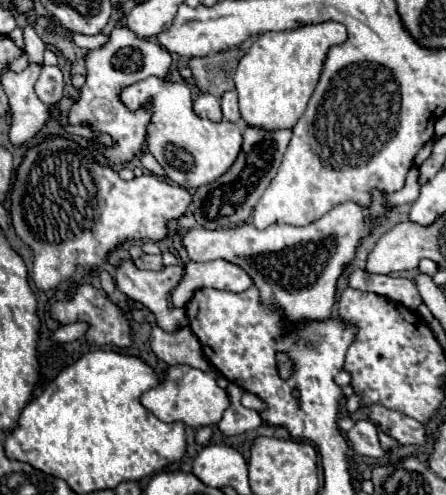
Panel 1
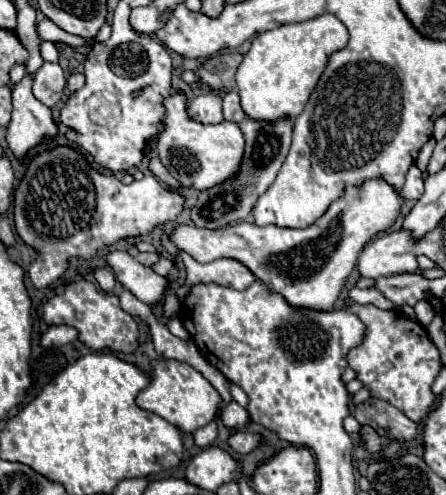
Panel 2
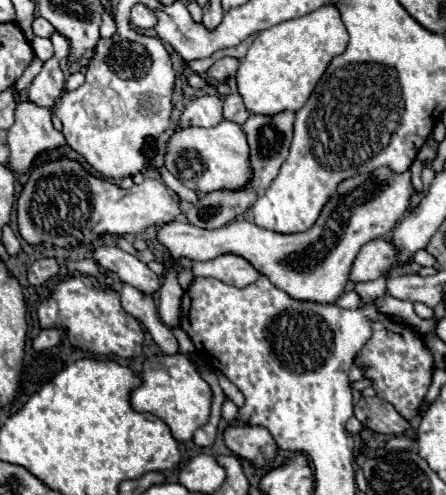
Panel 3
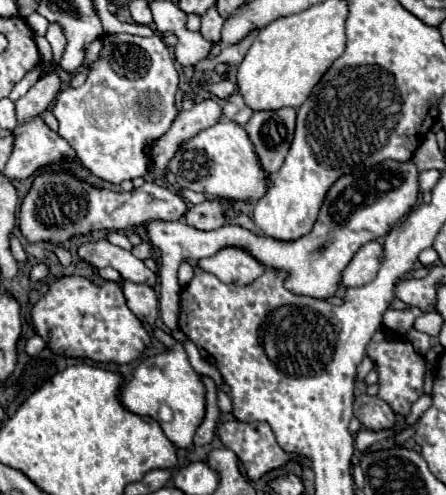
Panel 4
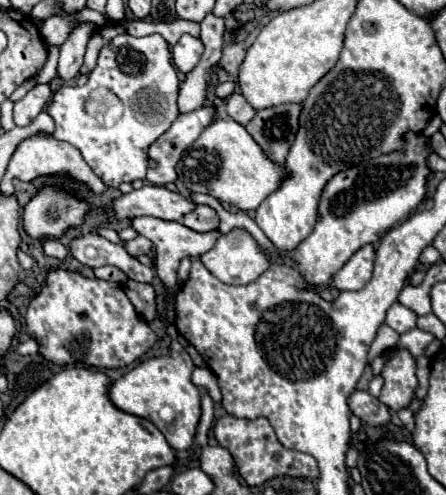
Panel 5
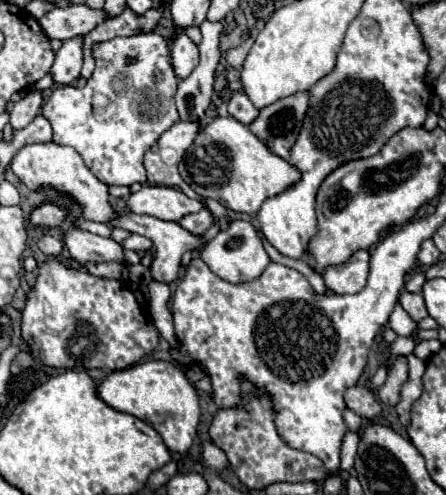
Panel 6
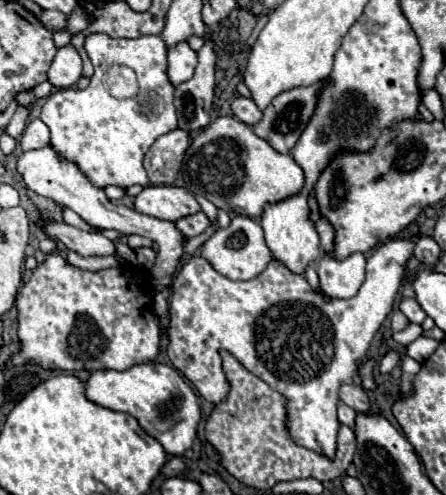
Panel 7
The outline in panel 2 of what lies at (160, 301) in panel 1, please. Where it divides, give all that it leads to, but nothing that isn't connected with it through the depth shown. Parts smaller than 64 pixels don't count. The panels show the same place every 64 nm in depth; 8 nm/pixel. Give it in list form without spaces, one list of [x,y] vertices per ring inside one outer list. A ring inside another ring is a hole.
[[[114,250],[106,254],[106,264],[114,270],[118,282],[136,294],[142,302],[156,306],[158,300],[162,300],[164,290],[176,282],[178,270],[172,268],[168,276],[158,276],[152,268],[140,264],[136,258],[132,258],[128,252]]]

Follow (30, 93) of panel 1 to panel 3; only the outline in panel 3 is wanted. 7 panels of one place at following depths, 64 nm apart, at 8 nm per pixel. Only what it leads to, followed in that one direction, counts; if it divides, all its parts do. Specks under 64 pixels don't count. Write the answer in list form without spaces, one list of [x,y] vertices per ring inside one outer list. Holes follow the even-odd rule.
[[[20,96],[16,108],[16,122],[8,130],[8,168],[12,168],[12,172],[24,174],[30,170],[40,154],[56,150],[64,144],[66,140],[62,132],[58,132],[50,122],[50,110],[24,102],[24,98]]]

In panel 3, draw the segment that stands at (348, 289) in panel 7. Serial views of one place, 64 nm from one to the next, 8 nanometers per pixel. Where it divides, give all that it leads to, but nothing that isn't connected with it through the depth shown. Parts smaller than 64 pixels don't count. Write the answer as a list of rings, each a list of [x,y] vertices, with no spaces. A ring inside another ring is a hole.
[[[372,240],[368,244],[364,244],[350,268],[350,282],[370,282],[376,280],[380,274],[384,274],[388,268],[392,268],[396,264],[396,250],[394,246],[384,240]]]

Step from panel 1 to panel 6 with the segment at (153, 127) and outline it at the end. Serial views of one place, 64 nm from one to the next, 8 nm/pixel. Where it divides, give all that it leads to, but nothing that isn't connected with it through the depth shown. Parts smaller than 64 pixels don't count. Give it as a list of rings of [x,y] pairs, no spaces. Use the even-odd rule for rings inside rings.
[[[218,116],[198,132],[196,140],[184,154],[180,176],[196,194],[220,202],[226,210],[248,216],[256,214],[264,200],[286,192],[302,178],[298,168],[294,168],[286,158],[276,156],[232,116]]]

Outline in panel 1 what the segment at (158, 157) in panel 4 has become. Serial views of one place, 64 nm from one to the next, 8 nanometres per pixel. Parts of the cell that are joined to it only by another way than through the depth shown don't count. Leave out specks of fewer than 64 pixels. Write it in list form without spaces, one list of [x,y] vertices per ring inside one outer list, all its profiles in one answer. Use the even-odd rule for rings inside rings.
[[[200,94],[194,100],[194,112],[200,118],[208,118],[212,122],[220,122],[222,120],[222,110],[220,110],[220,98],[212,96],[212,94]]]

